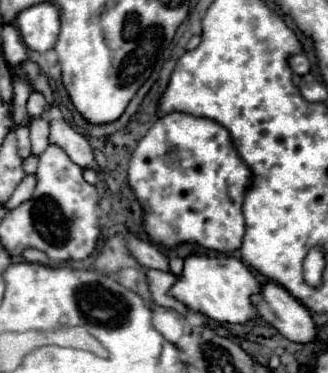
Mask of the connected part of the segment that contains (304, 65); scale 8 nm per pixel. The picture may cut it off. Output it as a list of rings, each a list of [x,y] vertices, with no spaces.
[[[302,53],[292,55],[292,57],[288,59],[288,65],[290,65],[290,69],[292,69],[294,73],[298,73],[298,75],[306,75],[306,73],[310,71],[310,61],[308,61],[306,55],[302,55]]]

